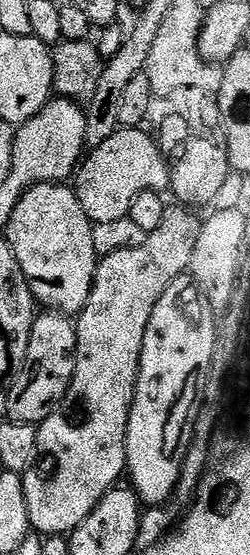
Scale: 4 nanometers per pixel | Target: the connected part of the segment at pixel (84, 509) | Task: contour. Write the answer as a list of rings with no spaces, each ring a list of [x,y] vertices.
[[[172,203],[165,210],[165,218],[161,218],[161,226],[148,232],[141,246],[133,246],[133,250],[117,250],[117,254],[109,254],[98,261],[95,284],[75,324],[75,369],[71,385],[53,414],[38,425],[39,451],[55,463],[51,481],[33,492],[29,500],[32,529],[36,533],[44,532],[39,533],[44,537],[74,532],[81,522],[85,522],[85,518],[89,518],[89,514],[93,514],[101,498],[105,498],[105,494],[122,481],[119,479],[124,479],[127,471],[127,423],[139,377],[145,330],[149,326],[153,306],[157,306],[161,294],[165,294],[168,286],[189,269],[204,223],[191,212],[194,211],[190,207]]]

